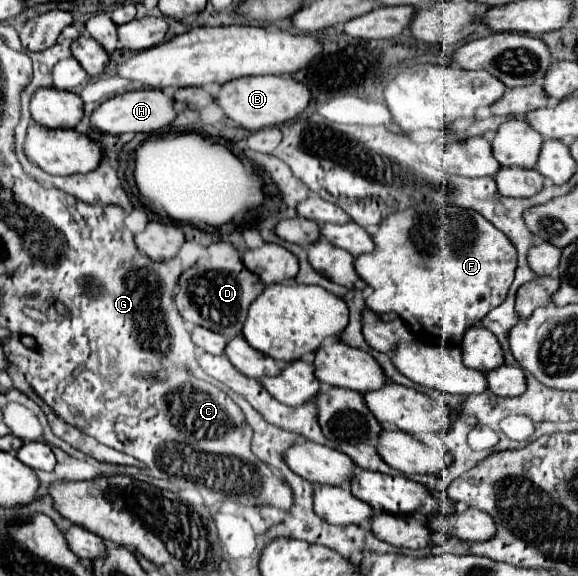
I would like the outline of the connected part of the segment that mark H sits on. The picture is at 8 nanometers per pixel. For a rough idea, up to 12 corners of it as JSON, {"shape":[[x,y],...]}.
{"shape":[[159,89],[129,91],[91,113],[91,129],[153,133],[175,119]]}

